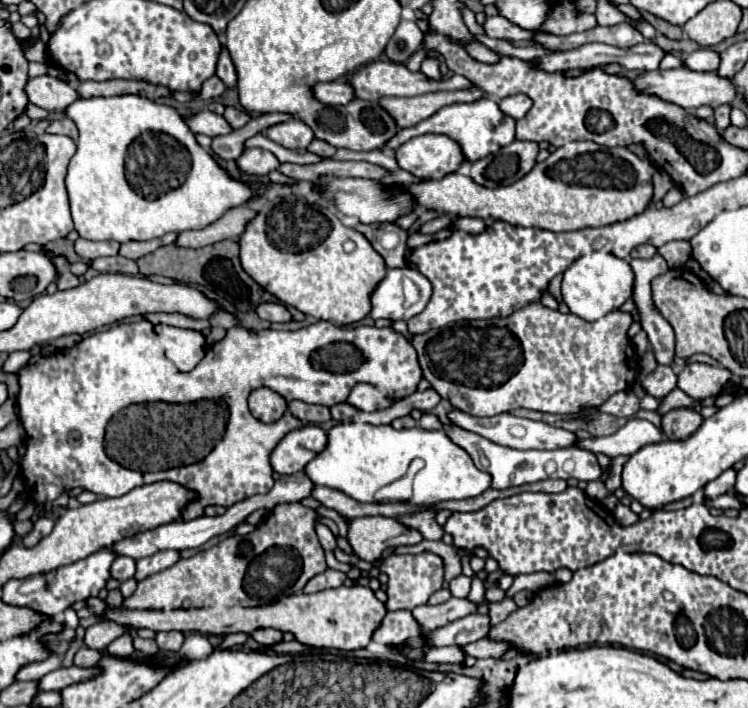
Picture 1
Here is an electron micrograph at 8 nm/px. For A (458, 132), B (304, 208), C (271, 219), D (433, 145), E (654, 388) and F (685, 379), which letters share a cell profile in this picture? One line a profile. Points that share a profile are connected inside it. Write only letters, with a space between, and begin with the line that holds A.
A
B C
D
E
F

